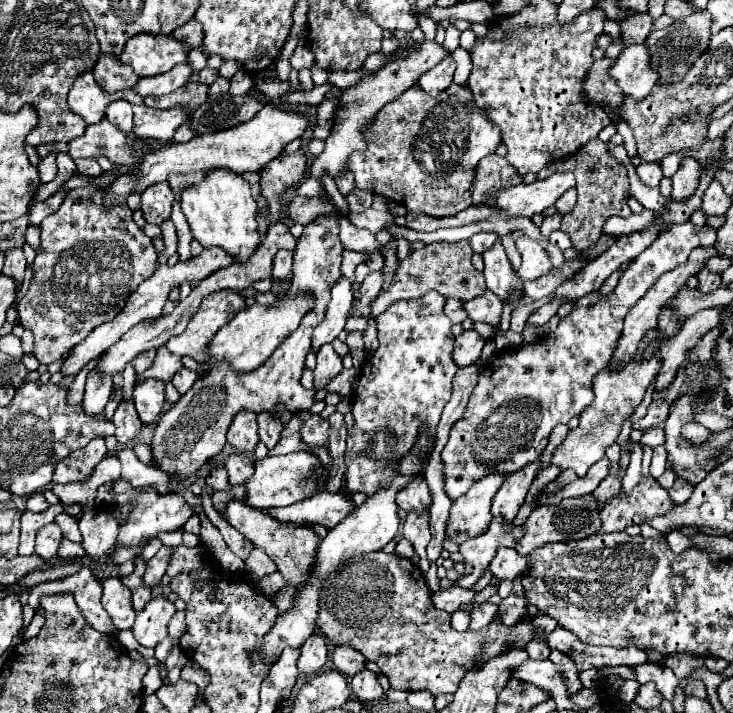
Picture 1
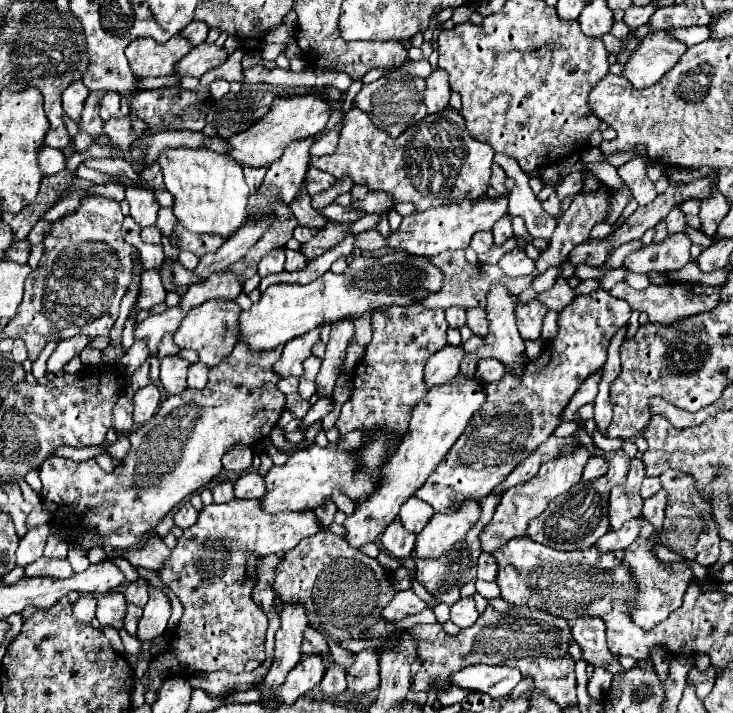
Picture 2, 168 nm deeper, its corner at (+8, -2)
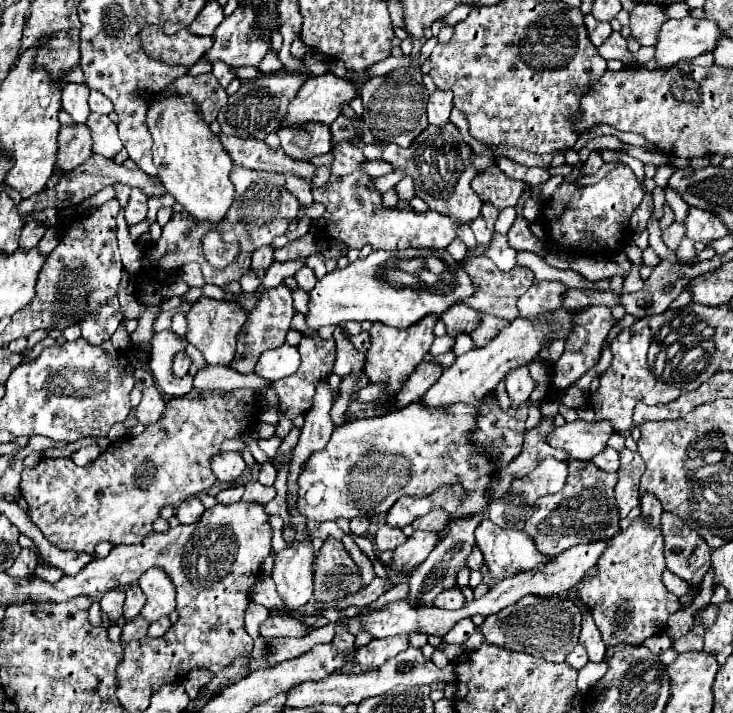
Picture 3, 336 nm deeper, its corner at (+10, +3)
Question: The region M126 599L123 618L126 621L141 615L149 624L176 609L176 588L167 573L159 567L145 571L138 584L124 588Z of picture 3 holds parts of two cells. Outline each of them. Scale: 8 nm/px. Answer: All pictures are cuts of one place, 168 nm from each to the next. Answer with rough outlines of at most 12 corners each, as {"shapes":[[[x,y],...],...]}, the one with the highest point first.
{"shapes":[[[164,570],[145,571],[140,615],[149,624],[176,609],[176,588]],[[139,584],[124,588],[122,616],[130,621],[140,615],[146,596]]]}

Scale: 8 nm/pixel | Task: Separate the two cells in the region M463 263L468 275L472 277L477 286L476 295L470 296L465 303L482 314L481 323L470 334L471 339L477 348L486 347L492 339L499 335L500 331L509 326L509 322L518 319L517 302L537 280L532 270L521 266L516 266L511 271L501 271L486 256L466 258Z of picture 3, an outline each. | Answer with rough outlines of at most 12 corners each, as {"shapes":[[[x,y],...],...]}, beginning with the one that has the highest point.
{"shapes":[[[486,256],[463,263],[477,286],[465,303],[518,319],[517,302],[537,281],[521,266],[501,271]],[[482,314],[470,334],[477,348],[486,347],[509,322]]]}

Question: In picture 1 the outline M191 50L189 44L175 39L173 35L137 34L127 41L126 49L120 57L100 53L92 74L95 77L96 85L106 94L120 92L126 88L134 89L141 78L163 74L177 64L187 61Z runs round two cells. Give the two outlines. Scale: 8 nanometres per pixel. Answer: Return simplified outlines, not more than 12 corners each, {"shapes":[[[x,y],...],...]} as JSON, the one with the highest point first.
{"shapes":[[[137,34],[119,61],[140,78],[187,61],[191,46],[173,35]],[[100,53],[92,69],[106,94],[134,89],[141,80],[119,57]]]}

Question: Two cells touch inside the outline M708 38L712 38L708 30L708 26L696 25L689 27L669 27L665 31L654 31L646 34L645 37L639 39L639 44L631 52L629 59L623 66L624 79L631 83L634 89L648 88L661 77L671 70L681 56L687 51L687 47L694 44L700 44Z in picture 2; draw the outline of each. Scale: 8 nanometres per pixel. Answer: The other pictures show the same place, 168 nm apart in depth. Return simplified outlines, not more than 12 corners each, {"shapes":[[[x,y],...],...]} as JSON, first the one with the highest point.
{"shapes":[[[708,26],[669,27],[664,32],[691,47],[712,38]],[[664,31],[646,34],[622,76],[648,88],[687,47]]]}

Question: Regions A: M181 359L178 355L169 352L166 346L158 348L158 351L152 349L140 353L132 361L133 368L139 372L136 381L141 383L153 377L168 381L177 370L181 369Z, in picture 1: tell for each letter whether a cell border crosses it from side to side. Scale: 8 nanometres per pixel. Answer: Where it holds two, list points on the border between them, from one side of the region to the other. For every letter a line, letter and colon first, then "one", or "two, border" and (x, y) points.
A: two, border (156, 351), (154, 360), (149, 367), (139, 372)

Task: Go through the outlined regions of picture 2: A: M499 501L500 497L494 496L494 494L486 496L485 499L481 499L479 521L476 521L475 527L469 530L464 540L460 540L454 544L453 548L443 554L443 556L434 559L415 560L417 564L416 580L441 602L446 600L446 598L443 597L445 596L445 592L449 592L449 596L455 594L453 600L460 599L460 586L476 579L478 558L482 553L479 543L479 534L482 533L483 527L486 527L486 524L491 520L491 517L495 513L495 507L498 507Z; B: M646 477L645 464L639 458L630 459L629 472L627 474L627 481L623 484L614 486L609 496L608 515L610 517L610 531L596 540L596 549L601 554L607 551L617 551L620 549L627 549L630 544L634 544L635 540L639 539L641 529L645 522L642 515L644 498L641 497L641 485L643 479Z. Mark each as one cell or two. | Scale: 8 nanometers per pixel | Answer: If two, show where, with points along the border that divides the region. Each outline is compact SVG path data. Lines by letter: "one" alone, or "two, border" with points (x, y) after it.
A: one
B: two, border (641, 515), (631, 517), (619, 529), (610, 531)

